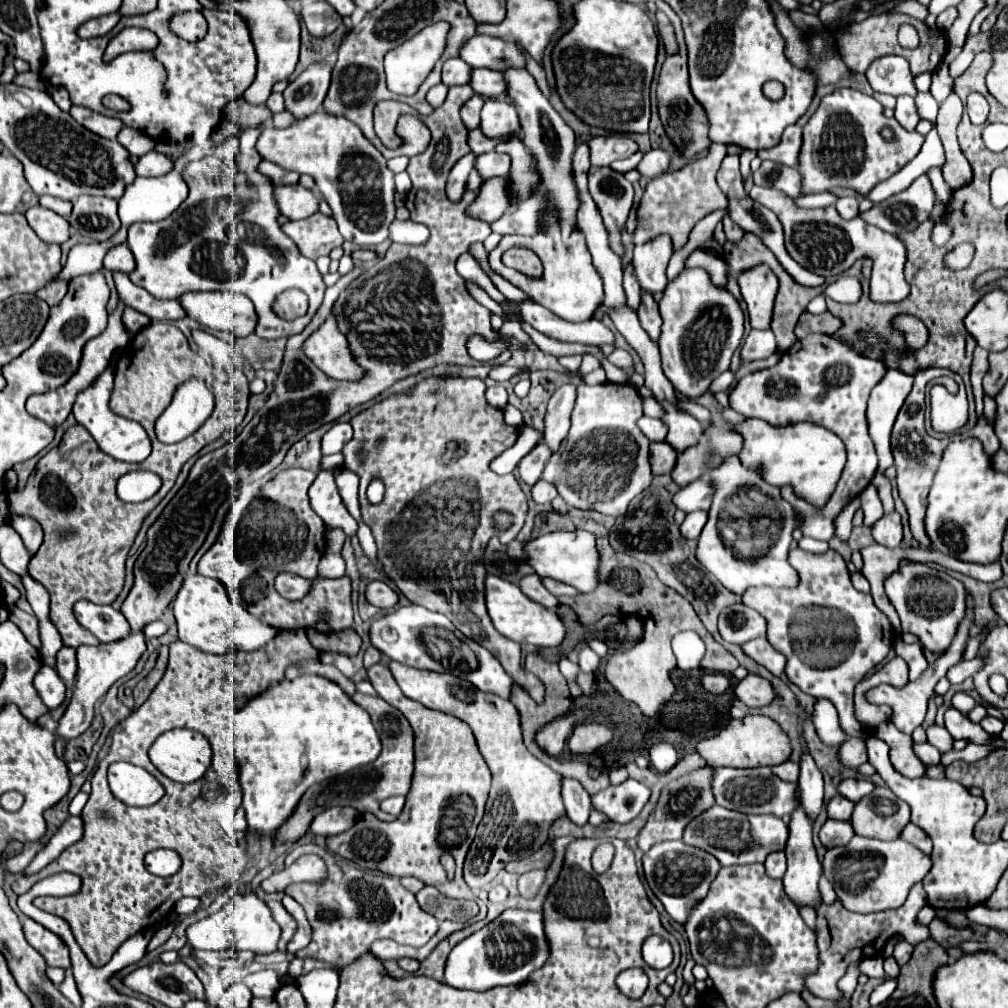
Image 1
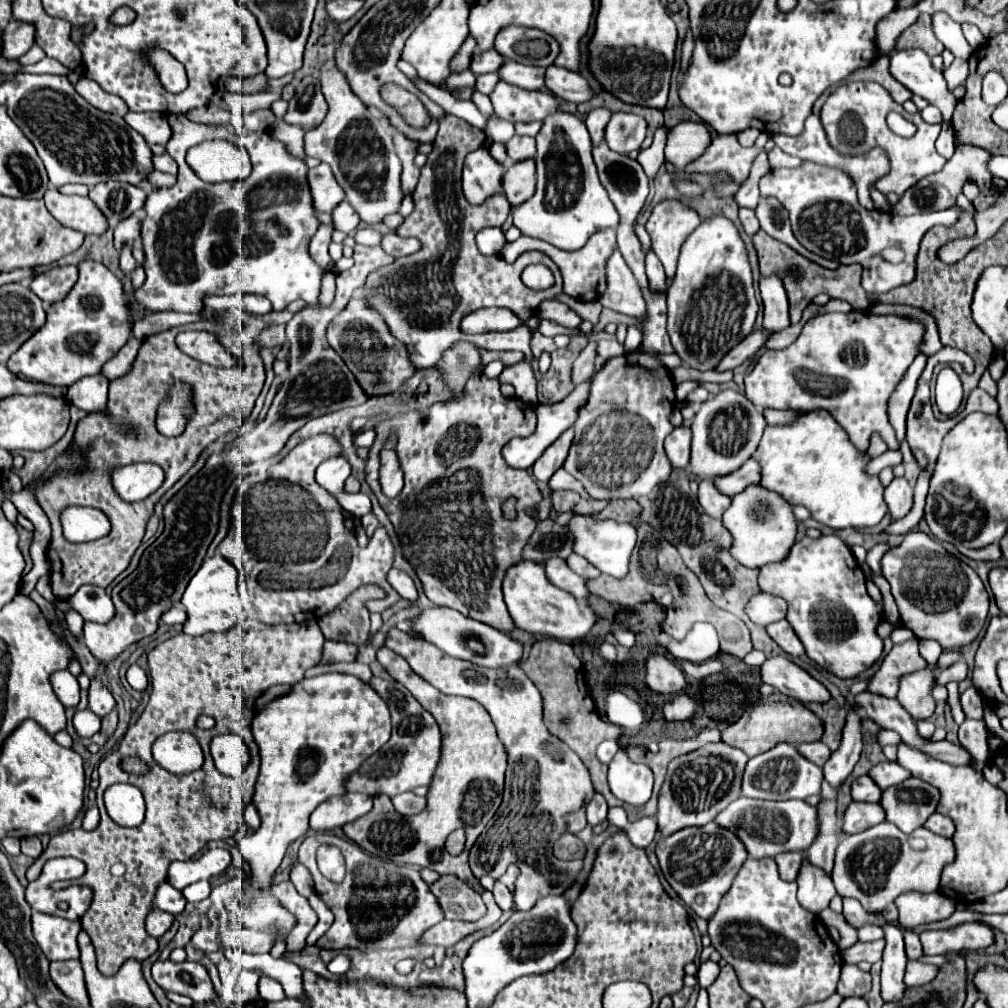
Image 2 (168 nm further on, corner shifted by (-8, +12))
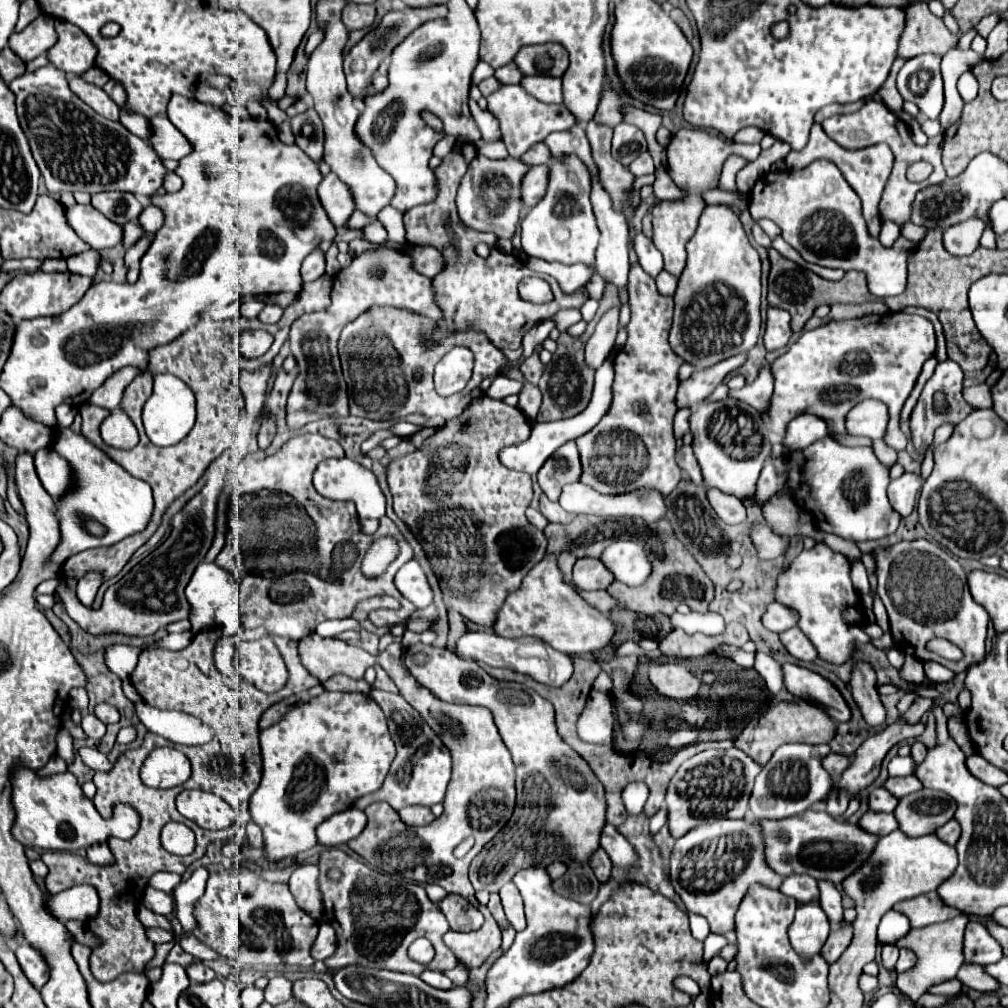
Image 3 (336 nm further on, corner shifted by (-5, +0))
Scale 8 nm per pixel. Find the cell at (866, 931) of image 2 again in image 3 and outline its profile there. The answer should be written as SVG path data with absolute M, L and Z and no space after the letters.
M956 915L956 917L948 919L948 921L934 923L930 927L910 929L904 937L894 941L894 945L908 947L908 949L912 949L918 955L916 965L912 969L904 971L904 973L898 973L898 979L896 979L896 987L902 993L906 993L912 1001L918 1001L918 997L928 993L930 987L956 977L958 969L964 963L964 959L962 959L962 935L964 935L966 923L968 923L966 915Z

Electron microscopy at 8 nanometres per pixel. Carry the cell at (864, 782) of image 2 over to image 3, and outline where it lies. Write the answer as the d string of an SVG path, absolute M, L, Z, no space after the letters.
M882 787L872 789L868 795L868 807L870 811L882 811L882 813L892 813L896 807L898 799L894 795L890 795L888 791L884 791Z

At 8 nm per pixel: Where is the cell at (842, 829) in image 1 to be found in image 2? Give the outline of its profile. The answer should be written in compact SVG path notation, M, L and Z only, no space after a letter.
M851 803L845 813L843 831L847 835L853 835L857 831L865 831L877 823L885 821L885 809L879 803Z

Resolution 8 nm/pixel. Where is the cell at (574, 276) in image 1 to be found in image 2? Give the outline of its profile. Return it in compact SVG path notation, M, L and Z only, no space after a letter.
M601 229L597 231L585 247L581 247L579 251L561 251L545 241L539 241L539 239L531 239L531 237L519 237L517 241L513 243L507 243L501 251L501 255L513 263L523 251L543 251L545 255L549 255L561 269L561 275L563 275L563 287L565 287L565 293L575 297L575 299L581 299L581 301L595 301L597 297L601 297L601 293L605 291L607 287L607 281L605 281L605 267L607 267L607 259L613 251L613 245L615 245L615 231L613 229Z

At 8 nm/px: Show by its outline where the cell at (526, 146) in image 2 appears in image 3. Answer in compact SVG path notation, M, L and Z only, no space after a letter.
M544 143L532 145L532 147L520 157L520 161L522 161L524 165L528 165L528 167L544 165L544 163L548 163L548 159L550 159L550 151L548 151L548 147L546 147Z

